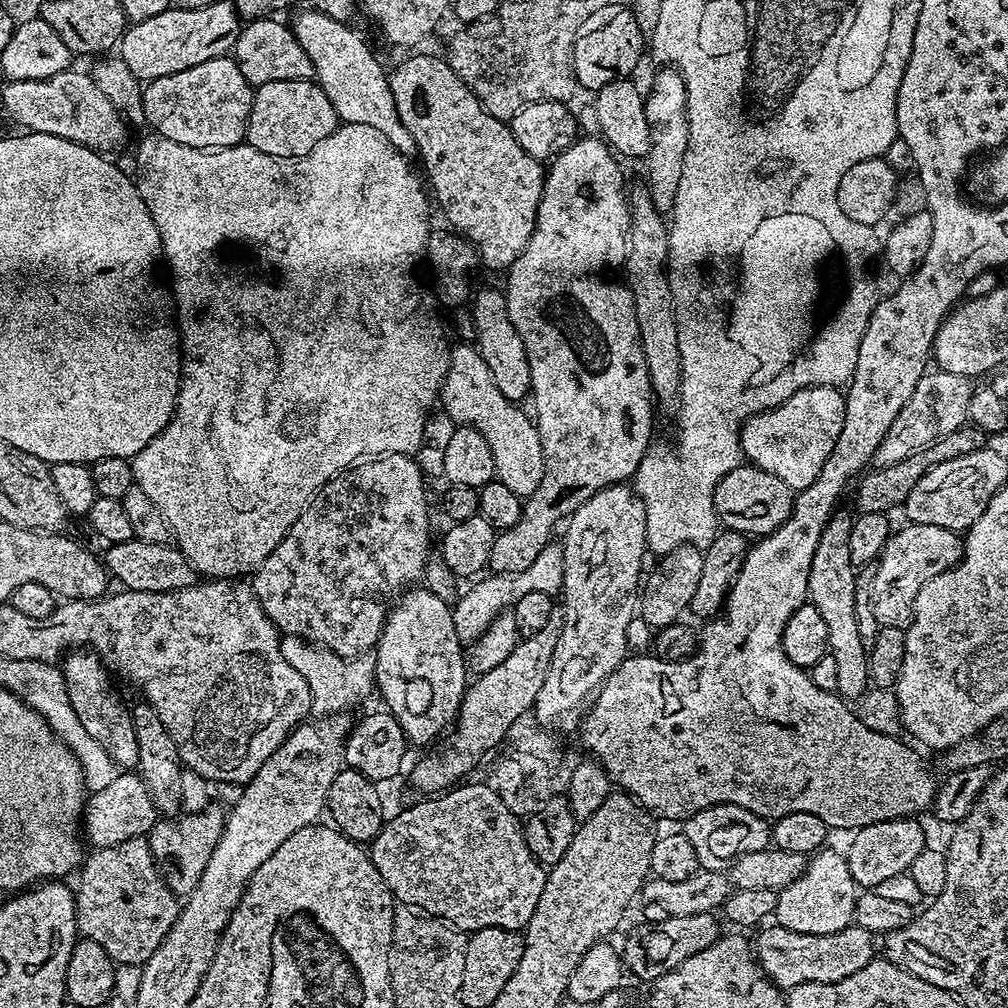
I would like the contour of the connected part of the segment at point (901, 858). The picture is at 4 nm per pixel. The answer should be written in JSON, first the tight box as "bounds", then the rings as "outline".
{"bounds":[846,818,926,890],"outline":[[[901,818],[899,820],[879,820],[865,828],[855,829],[851,833],[852,841],[846,849],[846,857],[853,876],[853,882],[864,890],[875,890],[878,882],[891,878],[893,874],[909,871],[926,847],[924,828],[916,818]]]}

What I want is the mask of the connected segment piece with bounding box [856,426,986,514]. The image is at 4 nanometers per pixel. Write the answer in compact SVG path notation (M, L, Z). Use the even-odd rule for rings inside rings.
M965 426L956 432L941 436L939 440L934 441L926 448L911 452L900 462L894 462L892 466L873 467L871 470L865 471L859 477L860 485L856 488L857 509L860 512L882 512L885 514L891 513L891 508L899 509L907 500L910 490L914 490L914 486L918 486L918 478L922 478L922 474L926 474L931 468L950 458L958 458L962 454L970 454L974 450L985 447L986 440L984 439L986 439L985 433L979 428Z

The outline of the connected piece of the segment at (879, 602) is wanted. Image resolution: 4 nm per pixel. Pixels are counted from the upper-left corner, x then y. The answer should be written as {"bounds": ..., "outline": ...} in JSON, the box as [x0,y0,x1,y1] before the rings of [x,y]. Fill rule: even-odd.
{"bounds":[870,522,964,629],"outline":[[[911,522],[905,525],[905,528],[897,527],[889,536],[874,564],[876,573],[870,585],[872,609],[878,624],[885,628],[907,629],[922,586],[926,586],[930,578],[938,578],[938,574],[959,564],[964,555],[964,540],[959,531]]]}

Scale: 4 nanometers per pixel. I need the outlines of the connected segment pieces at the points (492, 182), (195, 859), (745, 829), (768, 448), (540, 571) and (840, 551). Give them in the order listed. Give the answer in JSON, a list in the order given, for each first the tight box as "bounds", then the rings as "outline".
[{"bounds":[388,56,546,270],"outline":[[[412,56],[388,72],[388,82],[398,118],[402,118],[402,126],[410,130],[410,138],[414,138],[418,160],[424,163],[424,172],[432,183],[432,192],[445,218],[476,249],[482,264],[501,270],[511,268],[522,250],[526,250],[530,234],[536,229],[536,215],[546,175],[545,165],[518,146],[518,138],[514,138],[511,127],[505,121],[494,118],[494,114],[480,105],[478,98],[468,91],[458,74],[454,74],[447,59]]]},{"bounds":[146,802,225,898],"outline":[[[212,802],[201,812],[157,819],[155,826],[148,831],[146,839],[156,862],[156,871],[177,898],[186,897],[199,882],[207,860],[222,836],[225,817],[225,809]]]},{"bounds":[683,804,772,870],"outline":[[[715,804],[693,812],[683,824],[684,836],[690,838],[690,846],[694,846],[694,854],[698,854],[698,862],[704,870],[727,869],[737,856],[754,854],[754,850],[762,850],[772,844],[769,821],[742,806]]]},{"bounds":[740,386,846,490],"outline":[[[836,386],[804,388],[795,392],[786,402],[768,412],[750,416],[742,425],[740,444],[745,457],[753,465],[786,482],[794,490],[802,490],[818,478],[826,458],[842,434],[842,422],[846,418],[845,393]]]},{"bounds":[452,549,564,644],"outline":[[[545,549],[542,560],[532,563],[524,571],[491,573],[477,579],[475,584],[453,605],[452,617],[455,630],[463,643],[471,644],[488,629],[496,617],[514,601],[526,593],[557,595],[563,589],[564,562],[561,551]]]},{"bounds":[808,506,870,702],"outline":[[[844,506],[837,507],[824,523],[814,558],[810,562],[808,579],[808,600],[822,613],[828,627],[828,655],[834,658],[838,666],[838,686],[836,692],[845,701],[855,702],[870,687],[868,675],[869,645],[859,632],[858,610],[855,604],[857,565],[850,554],[850,530],[853,513],[848,513]]]}]

